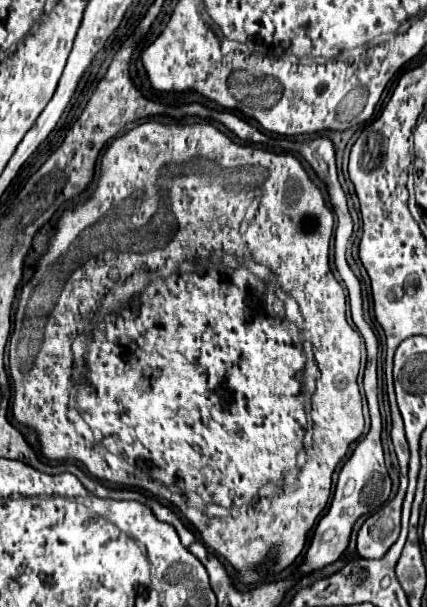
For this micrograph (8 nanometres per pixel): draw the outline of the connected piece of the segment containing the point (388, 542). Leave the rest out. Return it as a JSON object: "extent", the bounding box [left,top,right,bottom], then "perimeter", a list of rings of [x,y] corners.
{"extent":[357,485,405,559],"perimeter":[[[401,485],[395,499],[371,515],[357,535],[357,551],[363,559],[379,559],[399,537],[401,503],[405,497],[405,487]]]}

